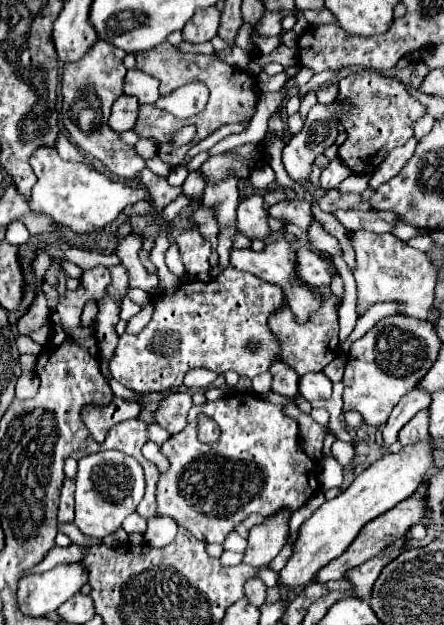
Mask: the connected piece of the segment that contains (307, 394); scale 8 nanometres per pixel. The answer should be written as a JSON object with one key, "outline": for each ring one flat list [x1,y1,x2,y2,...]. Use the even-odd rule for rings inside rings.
{"outline":[[308,373,300,377,298,393,308,401,326,399,332,395,332,381,324,373]]}

